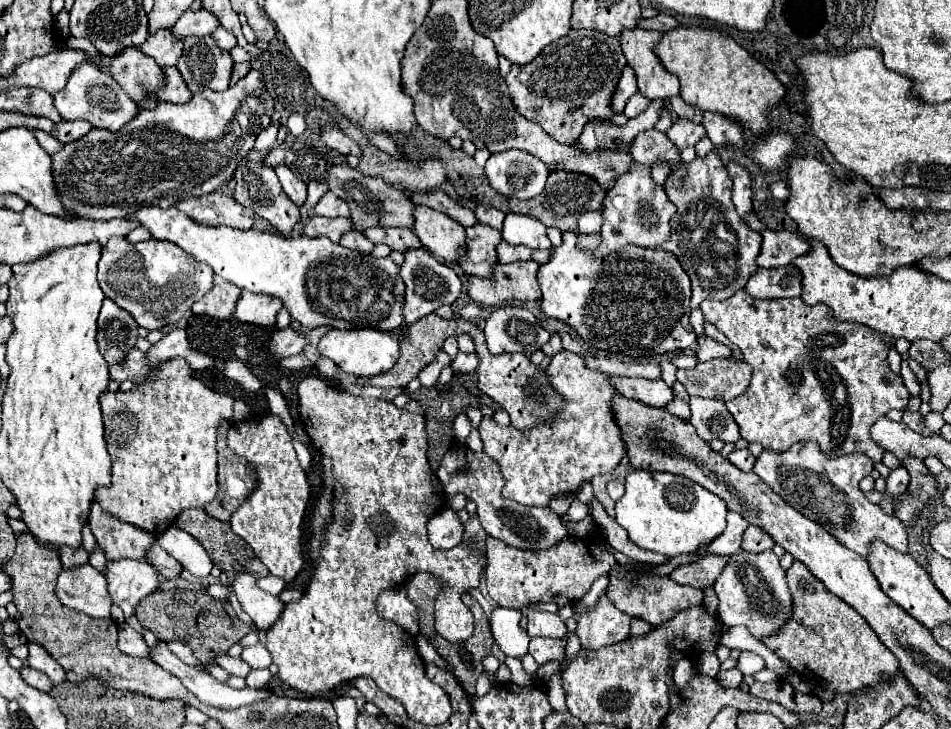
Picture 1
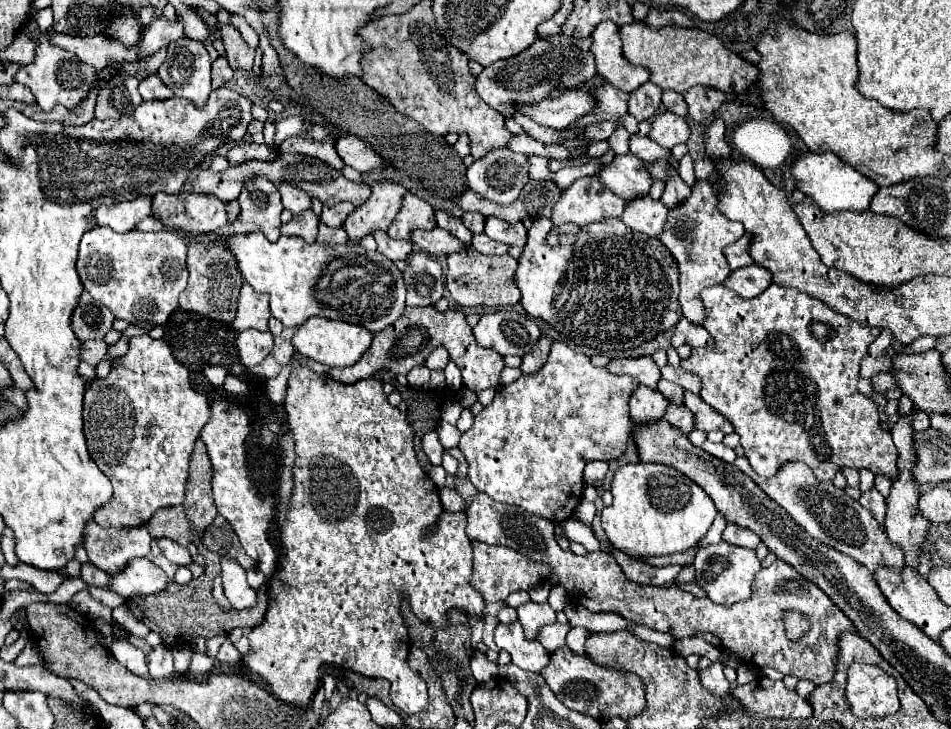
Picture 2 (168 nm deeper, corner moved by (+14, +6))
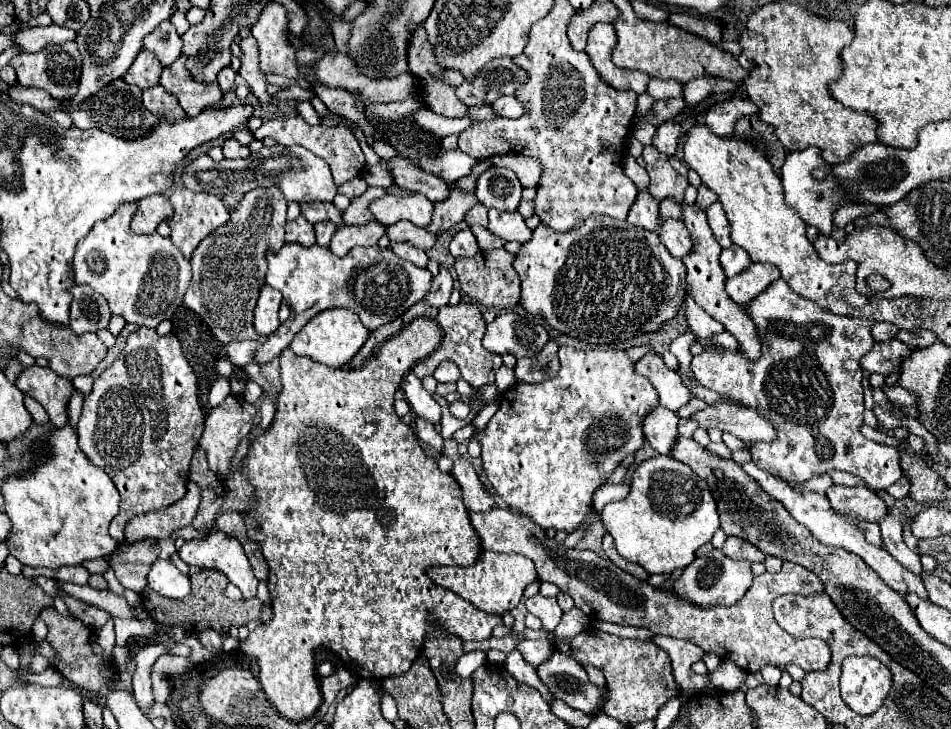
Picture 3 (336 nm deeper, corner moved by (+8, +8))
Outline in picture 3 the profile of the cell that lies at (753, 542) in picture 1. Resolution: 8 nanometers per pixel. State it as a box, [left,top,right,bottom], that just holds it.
[722,536,764,562]

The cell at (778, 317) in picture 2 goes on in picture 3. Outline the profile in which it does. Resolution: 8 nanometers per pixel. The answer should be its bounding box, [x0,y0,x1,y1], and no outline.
[690,278,904,490]

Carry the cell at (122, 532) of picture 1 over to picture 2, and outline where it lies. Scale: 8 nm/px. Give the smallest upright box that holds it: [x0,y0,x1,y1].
[84,520,152,574]

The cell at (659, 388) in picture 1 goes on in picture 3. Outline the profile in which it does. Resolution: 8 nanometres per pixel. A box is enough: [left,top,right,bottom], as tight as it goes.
[644,404,678,454]

